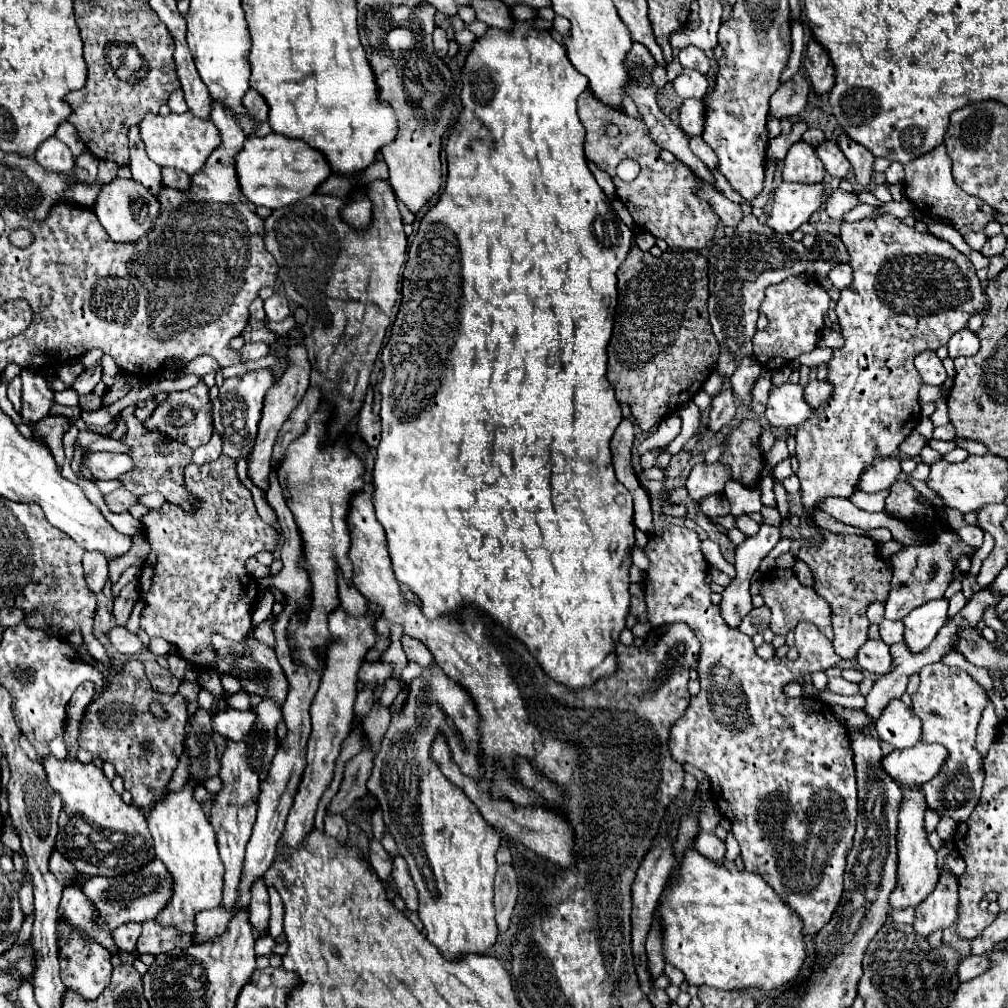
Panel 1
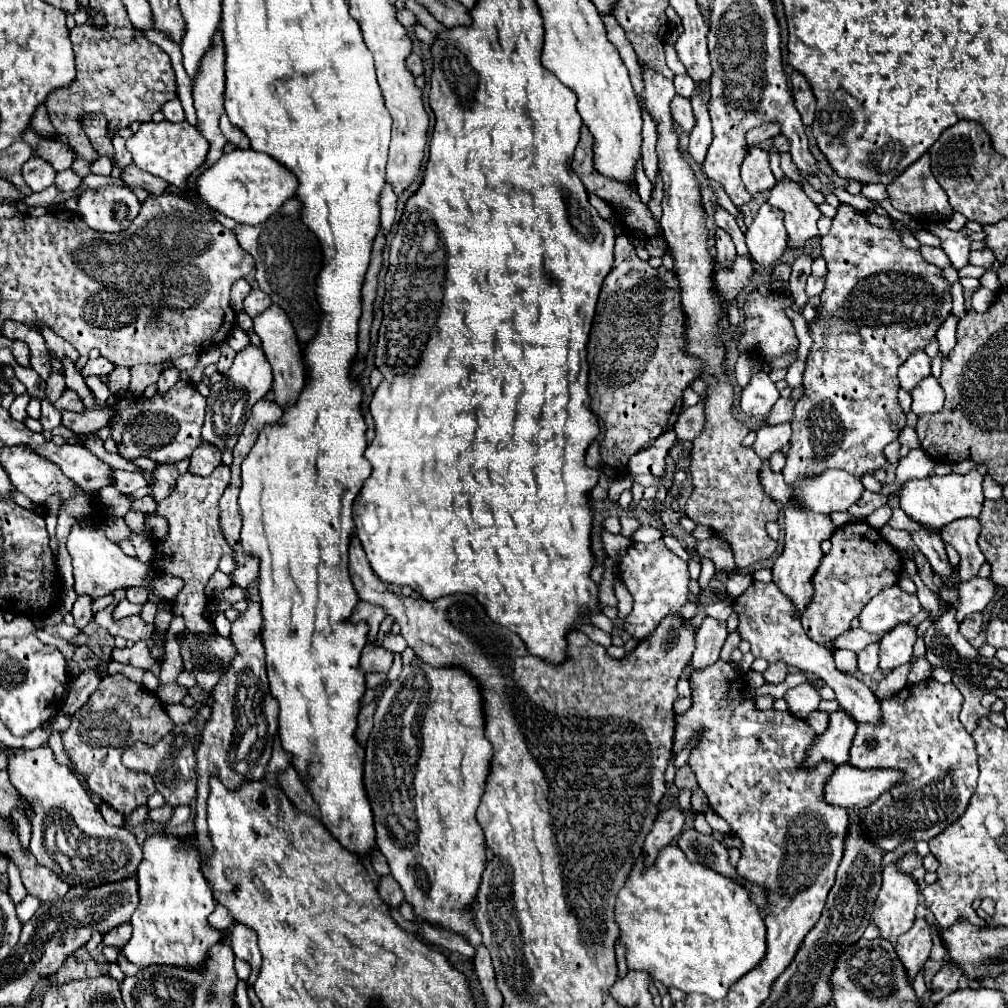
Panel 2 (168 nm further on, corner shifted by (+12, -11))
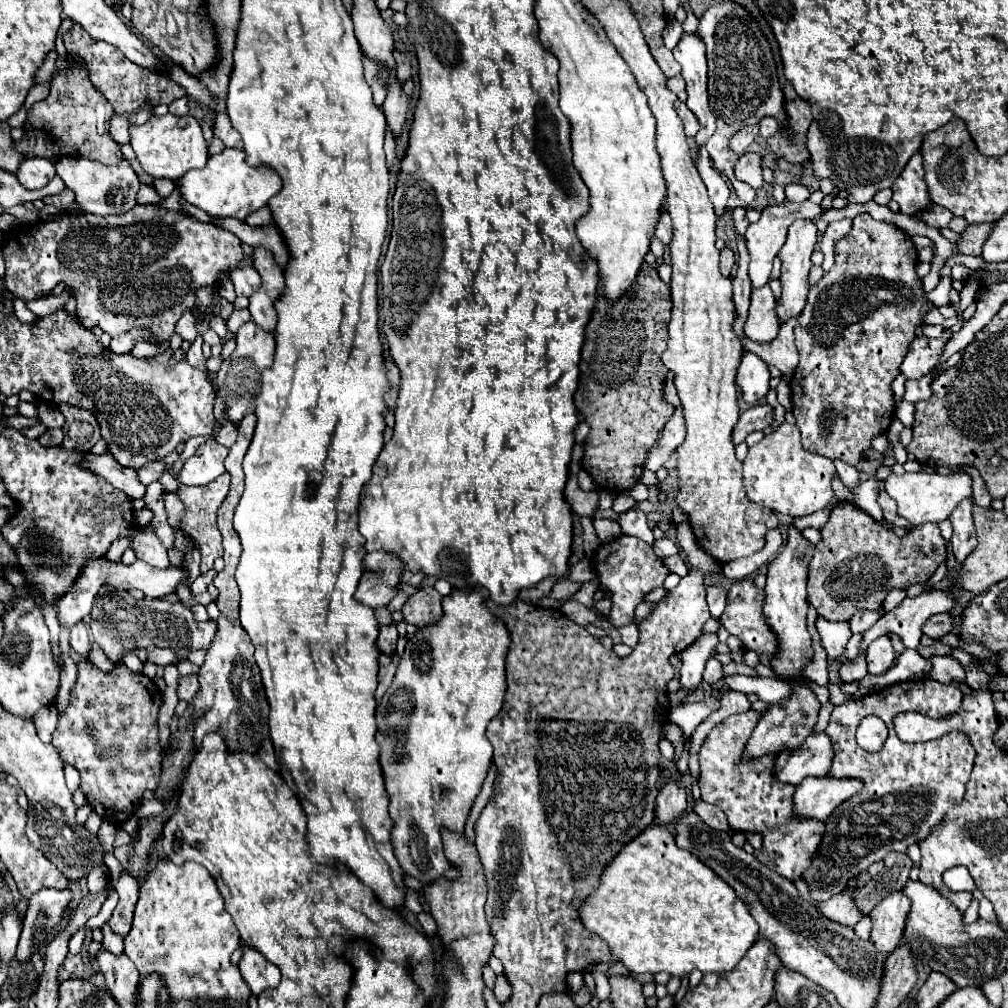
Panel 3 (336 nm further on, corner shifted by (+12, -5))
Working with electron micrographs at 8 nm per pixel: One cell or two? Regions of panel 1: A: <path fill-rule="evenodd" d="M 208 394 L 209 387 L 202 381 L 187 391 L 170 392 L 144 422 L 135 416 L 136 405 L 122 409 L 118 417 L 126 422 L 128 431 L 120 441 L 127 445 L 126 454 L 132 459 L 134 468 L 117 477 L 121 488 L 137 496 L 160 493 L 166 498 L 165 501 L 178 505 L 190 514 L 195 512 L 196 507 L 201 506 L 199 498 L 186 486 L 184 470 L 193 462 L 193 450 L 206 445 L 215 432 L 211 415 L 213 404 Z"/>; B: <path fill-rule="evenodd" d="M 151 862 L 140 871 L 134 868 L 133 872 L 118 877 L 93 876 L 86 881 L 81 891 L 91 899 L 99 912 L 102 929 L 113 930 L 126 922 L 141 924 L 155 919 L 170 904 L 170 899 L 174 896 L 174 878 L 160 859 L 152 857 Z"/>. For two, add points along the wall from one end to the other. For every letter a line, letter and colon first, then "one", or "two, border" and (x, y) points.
A: two, border (142, 424), (150, 429), (166, 433), (192, 450)
B: one

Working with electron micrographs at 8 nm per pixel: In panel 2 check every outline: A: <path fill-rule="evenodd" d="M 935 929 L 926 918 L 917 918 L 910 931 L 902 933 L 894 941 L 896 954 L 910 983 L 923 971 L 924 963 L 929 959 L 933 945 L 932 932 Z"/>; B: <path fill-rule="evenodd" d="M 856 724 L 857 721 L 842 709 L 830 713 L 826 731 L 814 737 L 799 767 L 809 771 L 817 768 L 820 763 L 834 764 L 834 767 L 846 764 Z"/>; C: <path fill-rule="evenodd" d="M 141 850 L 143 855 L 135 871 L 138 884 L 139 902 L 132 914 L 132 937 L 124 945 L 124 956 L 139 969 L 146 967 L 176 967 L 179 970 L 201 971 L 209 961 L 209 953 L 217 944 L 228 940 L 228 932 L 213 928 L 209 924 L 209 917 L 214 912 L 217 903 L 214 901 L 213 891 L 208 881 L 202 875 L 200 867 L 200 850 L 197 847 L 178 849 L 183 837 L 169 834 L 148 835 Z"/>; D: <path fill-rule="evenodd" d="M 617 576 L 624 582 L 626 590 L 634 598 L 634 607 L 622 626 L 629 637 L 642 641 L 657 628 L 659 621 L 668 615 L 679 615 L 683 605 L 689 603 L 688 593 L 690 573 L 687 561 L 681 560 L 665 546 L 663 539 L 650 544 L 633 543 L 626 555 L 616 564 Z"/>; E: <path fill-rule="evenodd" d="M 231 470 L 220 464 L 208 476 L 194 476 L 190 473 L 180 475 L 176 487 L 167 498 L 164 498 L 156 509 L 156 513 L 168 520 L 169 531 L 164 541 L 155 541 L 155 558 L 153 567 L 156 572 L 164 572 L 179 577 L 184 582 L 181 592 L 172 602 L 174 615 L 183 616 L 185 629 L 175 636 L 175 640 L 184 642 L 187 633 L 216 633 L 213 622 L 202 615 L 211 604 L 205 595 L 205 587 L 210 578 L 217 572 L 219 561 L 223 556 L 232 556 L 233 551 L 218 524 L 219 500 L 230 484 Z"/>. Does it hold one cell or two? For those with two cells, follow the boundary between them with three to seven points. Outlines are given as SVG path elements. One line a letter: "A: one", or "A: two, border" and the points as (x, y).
A: one
B: one
C: one
D: one
E: one

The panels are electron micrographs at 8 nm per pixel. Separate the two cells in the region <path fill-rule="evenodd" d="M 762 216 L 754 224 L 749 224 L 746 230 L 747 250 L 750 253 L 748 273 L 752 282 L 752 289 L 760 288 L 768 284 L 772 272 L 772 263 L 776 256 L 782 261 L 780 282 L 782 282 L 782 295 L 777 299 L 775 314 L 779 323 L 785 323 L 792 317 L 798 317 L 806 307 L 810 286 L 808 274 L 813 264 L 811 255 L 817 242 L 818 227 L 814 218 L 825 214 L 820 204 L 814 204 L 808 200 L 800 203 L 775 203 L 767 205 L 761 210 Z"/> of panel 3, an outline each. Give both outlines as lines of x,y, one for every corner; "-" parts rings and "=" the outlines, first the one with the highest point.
808,200
800,203
775,203
773,205
767,205
761,210
762,216
754,224
749,224
748,230
746,230
745,239
747,240
747,250
750,253
750,264
748,273
752,282
752,289
760,288
768,284
770,274
772,272
772,263
778,255
778,251
782,249
784,243
786,243
788,228
792,225
792,222
797,219
811,218
814,219
821,214
825,214
824,208
820,204
814,204
=
807,217
804,219
797,219
792,222
792,225
788,228
786,243
782,246
782,249
778,251
778,258
781,263
781,275
780,282
782,282
782,295
777,299
775,314
778,315
779,323
785,323
792,317
798,317
803,308
806,307
807,296
809,294
810,286
808,281
808,274
813,264
811,261
811,255
815,249
817,242
818,227
816,227
815,221

